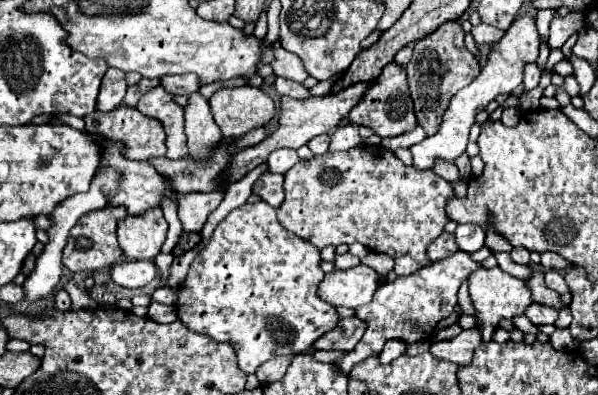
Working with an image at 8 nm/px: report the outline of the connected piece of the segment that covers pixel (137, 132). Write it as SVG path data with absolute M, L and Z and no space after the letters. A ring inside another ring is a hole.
M119 106L117 110L109 112L109 114L95 110L93 114L87 114L83 120L85 120L85 130L89 134L101 134L103 138L107 138L111 142L121 142L125 146L123 156L129 158L129 160L151 160L151 158L157 158L157 156L165 156L165 152L167 152L163 126L159 126L159 122L143 116L135 108Z

